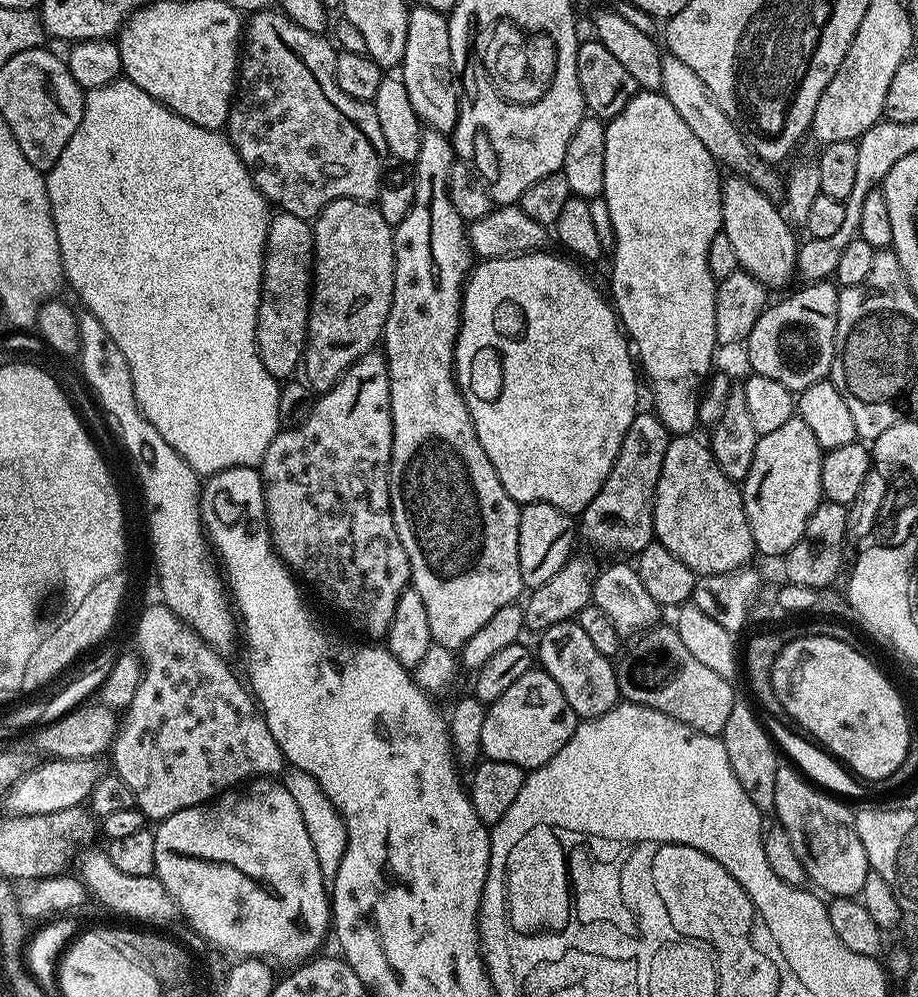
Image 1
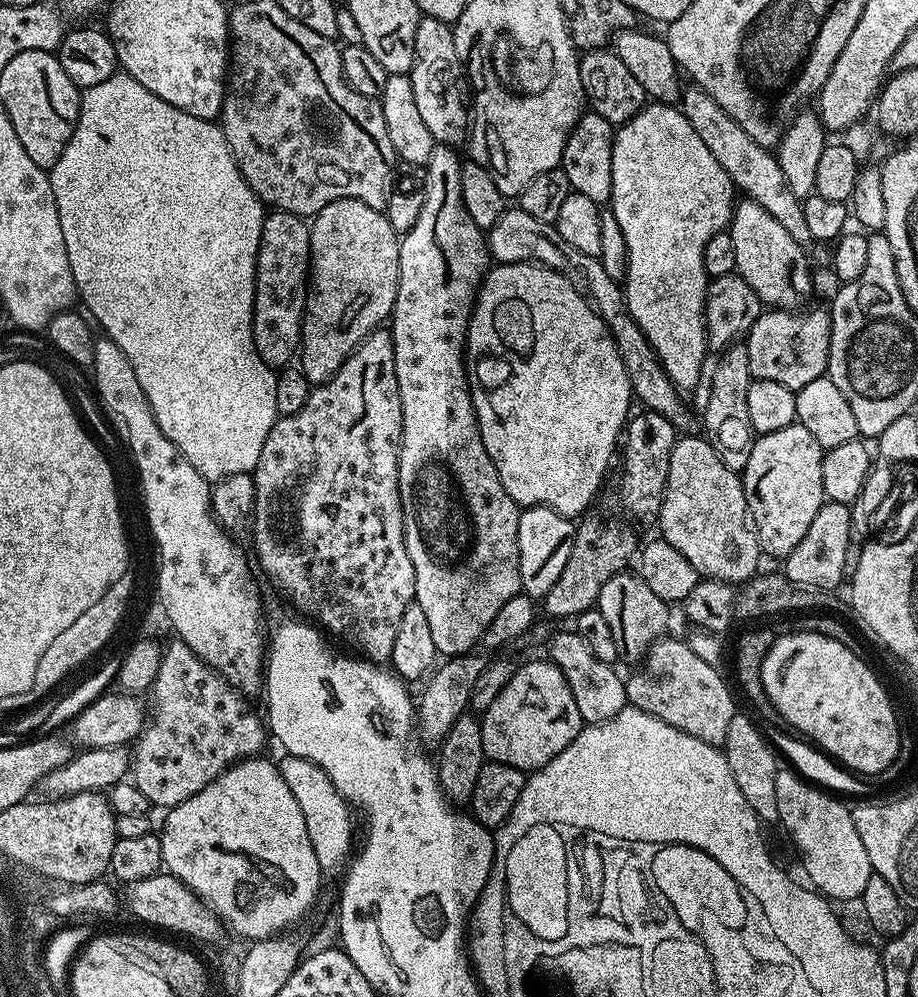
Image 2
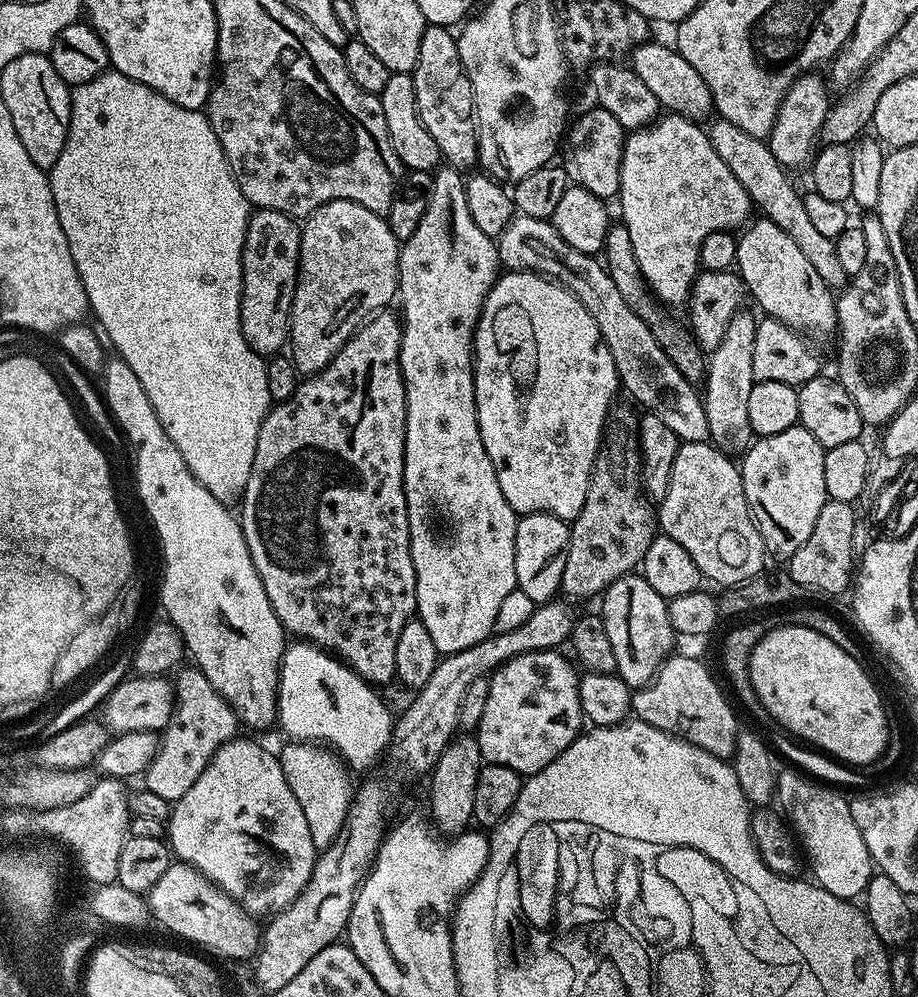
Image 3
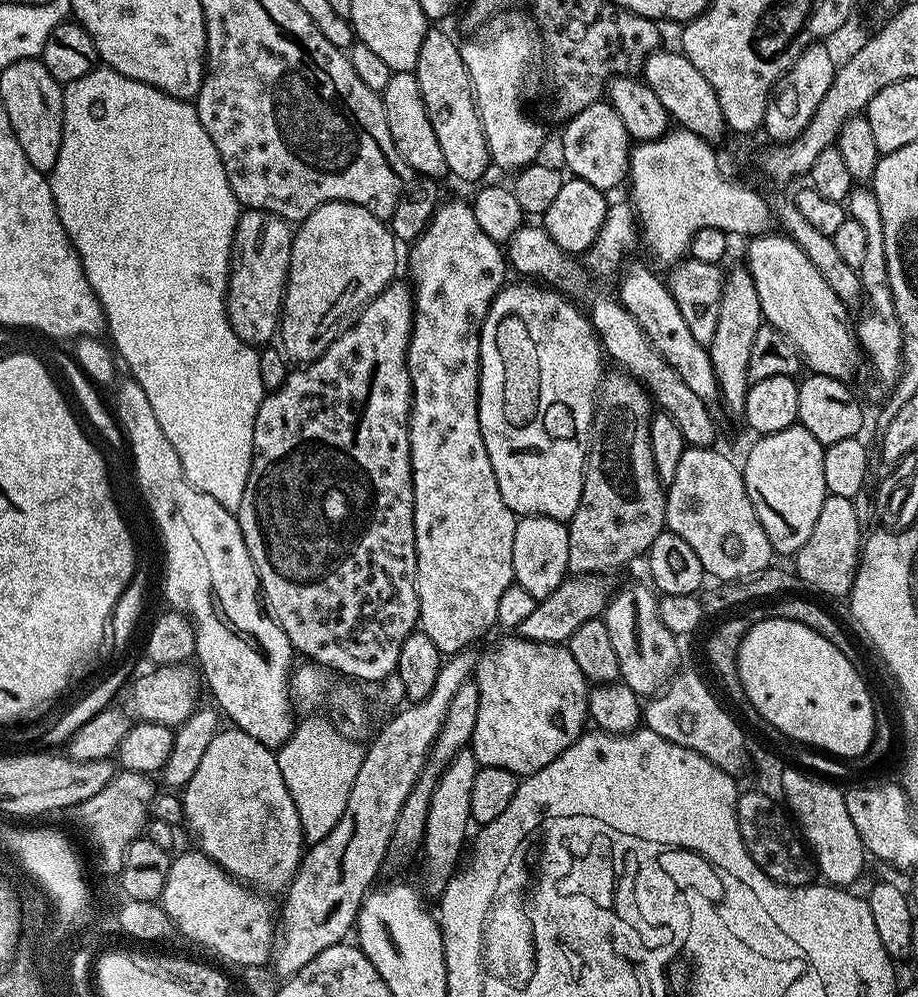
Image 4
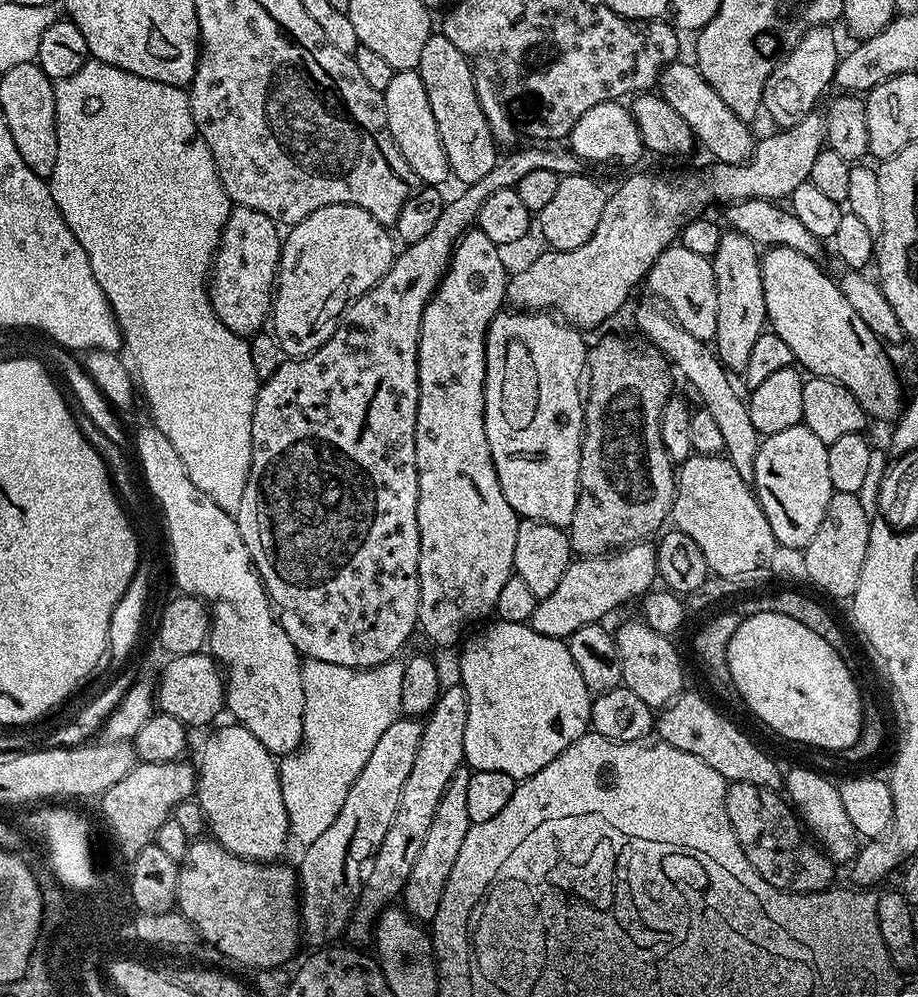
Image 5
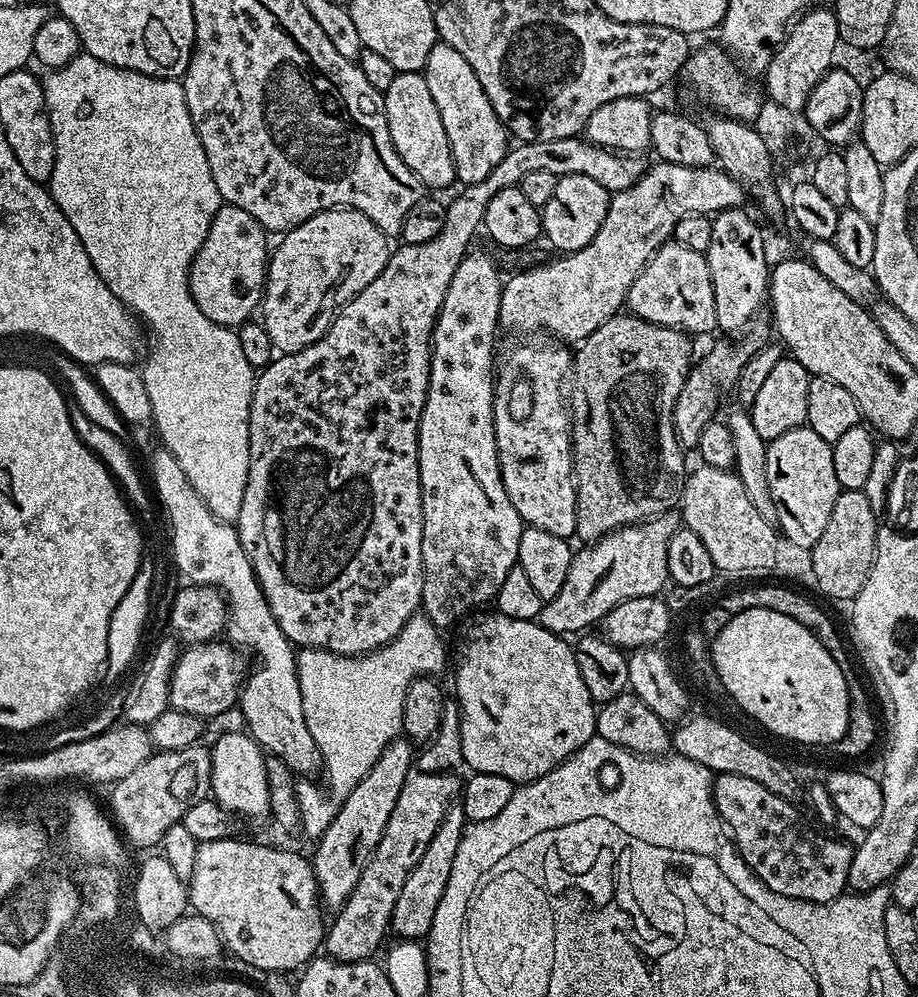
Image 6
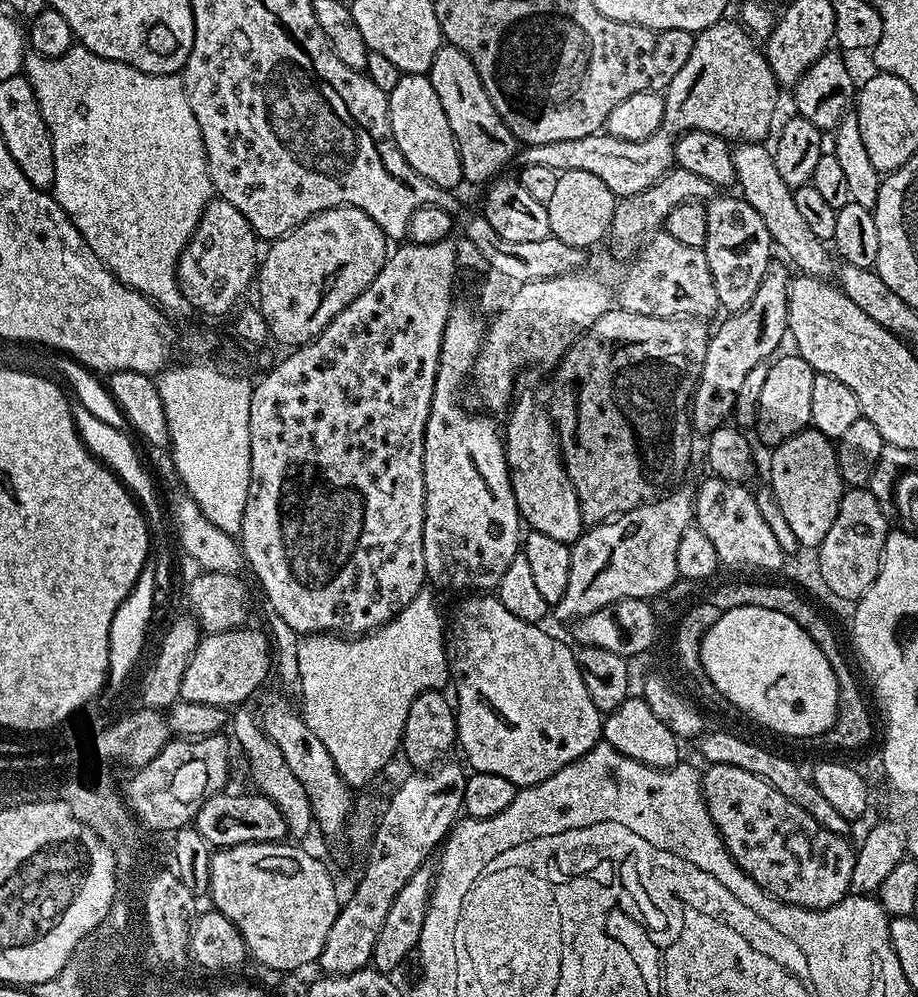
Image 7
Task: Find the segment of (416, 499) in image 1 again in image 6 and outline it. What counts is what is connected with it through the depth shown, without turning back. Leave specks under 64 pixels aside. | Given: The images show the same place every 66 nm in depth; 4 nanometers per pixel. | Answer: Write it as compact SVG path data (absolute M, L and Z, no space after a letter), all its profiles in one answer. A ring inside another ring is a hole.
M469 251L464 260L454 270L454 278L450 278L450 286L446 290L446 298L442 298L440 313L436 319L436 325L432 331L432 357L430 358L430 378L426 390L426 402L422 406L420 415L420 489L422 490L422 570L424 581L422 582L423 615L428 617L434 627L447 630L452 623L463 621L469 614L483 609L487 602L495 601L498 590L502 590L502 581L506 574L510 574L512 568L517 567L518 542L525 530L525 523L521 520L518 510L514 510L514 502L506 494L506 486L502 482L500 463L498 462L498 450L496 449L496 435L494 434L494 406L492 405L492 393L494 391L494 360L492 355L496 352L496 328L500 323L500 290L502 287L502 275L496 269L496 264L484 252Z

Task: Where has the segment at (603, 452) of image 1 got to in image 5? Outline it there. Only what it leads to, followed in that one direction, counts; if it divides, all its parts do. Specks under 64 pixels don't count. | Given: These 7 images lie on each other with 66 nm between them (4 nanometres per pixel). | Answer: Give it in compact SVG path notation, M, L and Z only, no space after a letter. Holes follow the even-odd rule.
M501 310L490 322L486 338L486 382L484 383L484 425L486 438L490 442L490 454L494 462L494 470L498 474L498 482L502 486L502 494L506 494L506 502L516 511L517 516L525 520L546 522L555 528L567 529L568 523L578 516L580 498L580 443L584 440L584 401L582 399L582 377L588 363L589 345L584 344L581 329L549 314L544 310Z

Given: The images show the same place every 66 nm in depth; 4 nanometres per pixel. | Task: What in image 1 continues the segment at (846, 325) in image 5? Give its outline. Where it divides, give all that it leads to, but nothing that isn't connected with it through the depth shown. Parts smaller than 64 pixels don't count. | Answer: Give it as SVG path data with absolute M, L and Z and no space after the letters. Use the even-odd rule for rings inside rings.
M728 174L723 177L720 185L722 190L722 231L726 238L734 245L734 251L738 253L738 262L741 269L748 272L759 284L763 284L769 290L780 288L788 284L796 276L796 250L798 239L794 233L793 225L789 224L783 211L778 207L777 201L772 200L754 182L750 182L747 176Z

